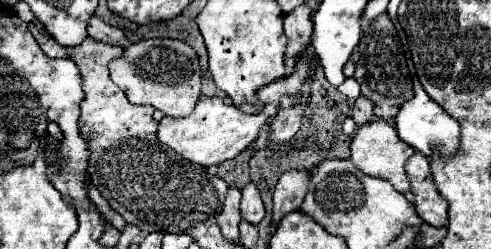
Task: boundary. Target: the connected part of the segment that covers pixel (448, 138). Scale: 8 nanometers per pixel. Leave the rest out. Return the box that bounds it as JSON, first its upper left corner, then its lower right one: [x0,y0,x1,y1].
[395,74,459,158]

